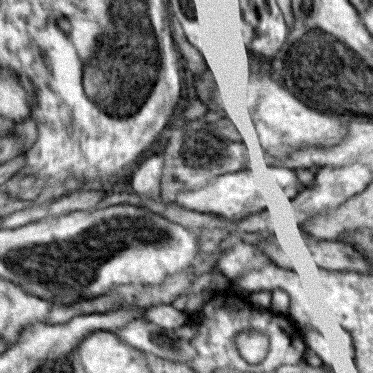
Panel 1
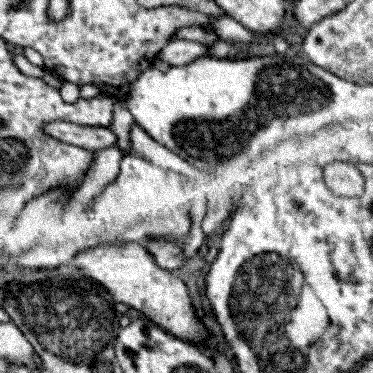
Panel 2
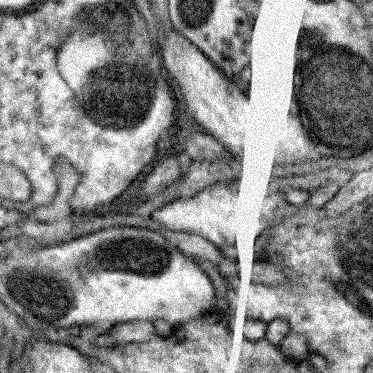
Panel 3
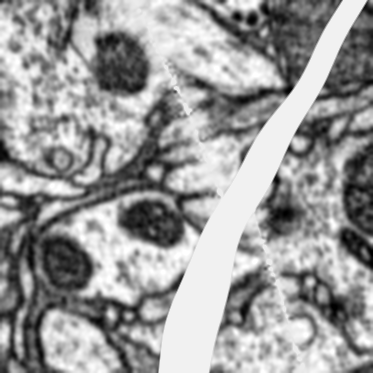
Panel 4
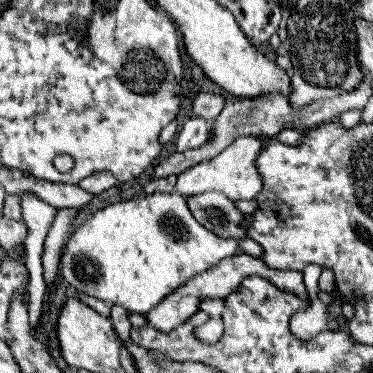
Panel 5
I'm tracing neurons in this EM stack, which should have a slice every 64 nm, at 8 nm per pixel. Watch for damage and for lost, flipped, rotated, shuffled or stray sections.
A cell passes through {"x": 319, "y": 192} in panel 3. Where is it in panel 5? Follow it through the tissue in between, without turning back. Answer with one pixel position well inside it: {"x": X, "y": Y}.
{"x": 350, "y": 120}

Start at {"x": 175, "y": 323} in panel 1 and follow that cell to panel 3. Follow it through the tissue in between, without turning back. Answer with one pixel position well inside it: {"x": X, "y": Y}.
{"x": 138, "y": 332}

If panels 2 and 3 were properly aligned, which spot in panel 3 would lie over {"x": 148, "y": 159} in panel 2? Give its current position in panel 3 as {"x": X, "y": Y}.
{"x": 204, "y": 241}

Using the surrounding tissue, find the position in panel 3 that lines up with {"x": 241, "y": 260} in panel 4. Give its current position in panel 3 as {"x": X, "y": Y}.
{"x": 190, "y": 281}

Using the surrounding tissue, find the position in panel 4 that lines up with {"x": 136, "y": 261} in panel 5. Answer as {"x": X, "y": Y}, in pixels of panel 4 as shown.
{"x": 118, "y": 259}

